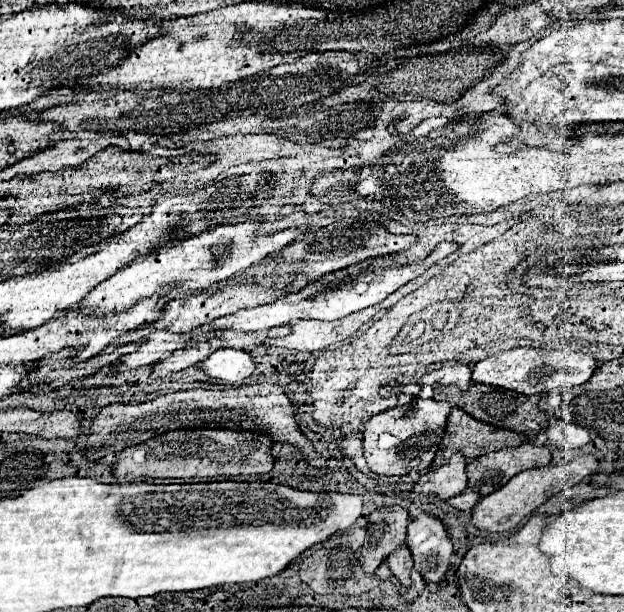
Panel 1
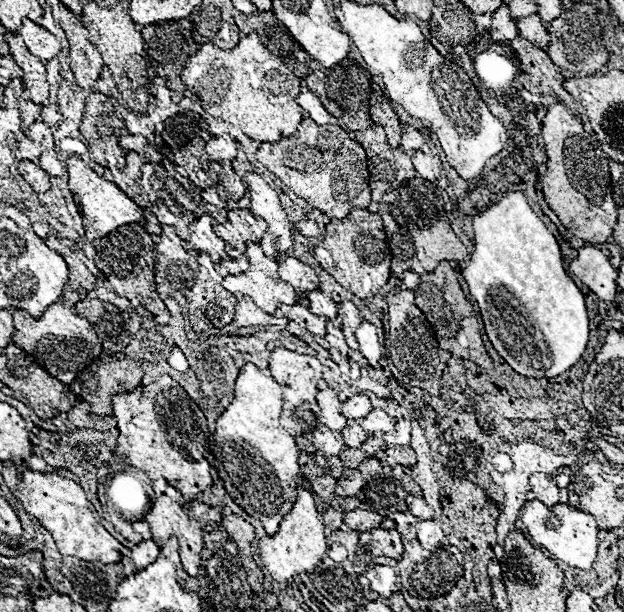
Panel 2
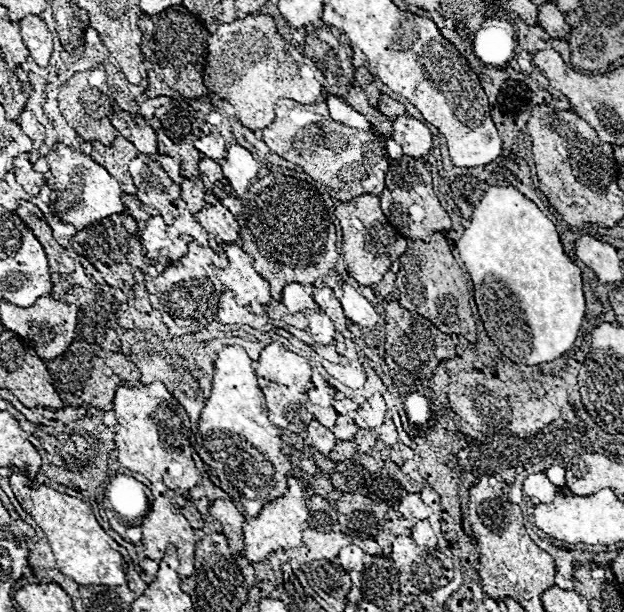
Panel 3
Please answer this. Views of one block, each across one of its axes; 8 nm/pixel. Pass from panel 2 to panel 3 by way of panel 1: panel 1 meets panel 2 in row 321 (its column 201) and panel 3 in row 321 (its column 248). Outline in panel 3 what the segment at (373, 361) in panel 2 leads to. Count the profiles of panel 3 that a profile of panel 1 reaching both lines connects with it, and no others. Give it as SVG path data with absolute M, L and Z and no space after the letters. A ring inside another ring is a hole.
M342 284L342 308L344 308L344 314L360 324L360 326L366 326L366 328L372 328L376 322L378 322L378 314L376 310L372 308L372 304L350 284Z

